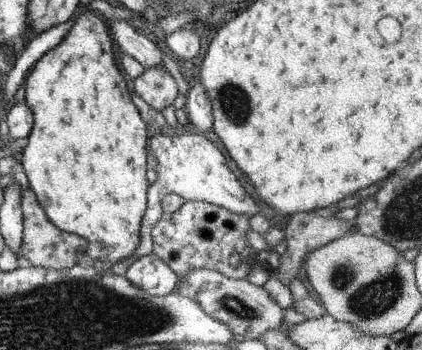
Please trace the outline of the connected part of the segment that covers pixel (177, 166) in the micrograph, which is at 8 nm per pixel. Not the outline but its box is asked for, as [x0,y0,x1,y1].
[111,127,267,275]

